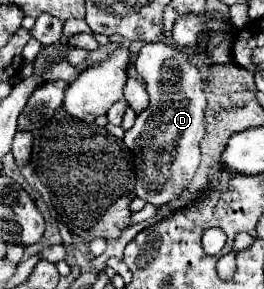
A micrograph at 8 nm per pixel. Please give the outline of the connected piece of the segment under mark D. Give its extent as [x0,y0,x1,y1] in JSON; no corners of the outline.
[123,42,207,206]

